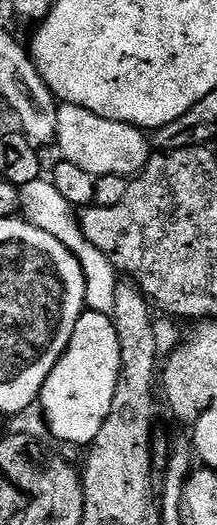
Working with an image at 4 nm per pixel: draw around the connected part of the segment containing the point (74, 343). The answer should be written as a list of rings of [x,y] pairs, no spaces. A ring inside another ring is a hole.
[[[83,310],[76,321],[76,329],[72,329],[66,351],[60,361],[56,361],[42,386],[40,411],[49,434],[54,434],[62,443],[75,443],[78,447],[93,444],[100,429],[104,429],[108,409],[112,409],[112,397],[116,397],[119,377],[120,341],[113,318],[104,313]]]

